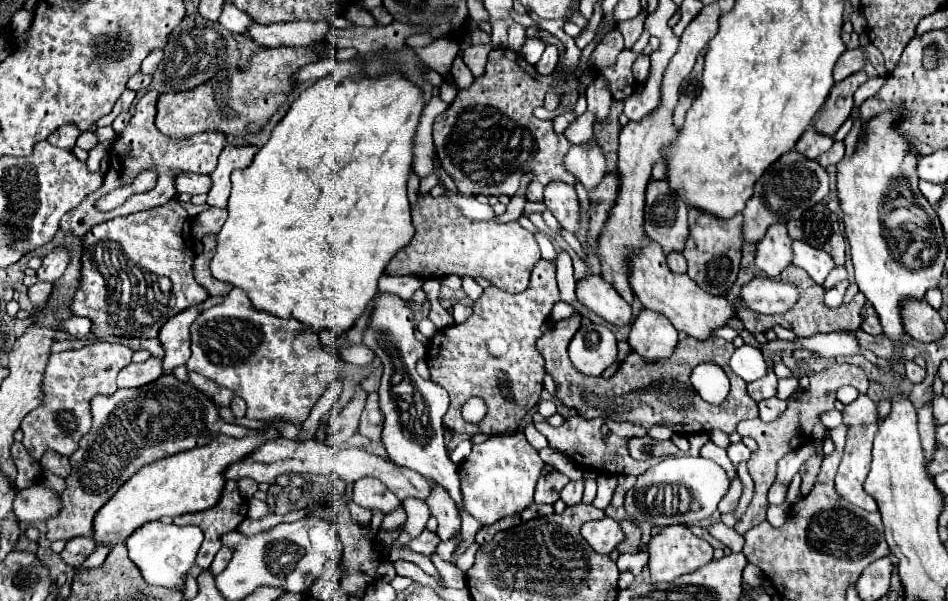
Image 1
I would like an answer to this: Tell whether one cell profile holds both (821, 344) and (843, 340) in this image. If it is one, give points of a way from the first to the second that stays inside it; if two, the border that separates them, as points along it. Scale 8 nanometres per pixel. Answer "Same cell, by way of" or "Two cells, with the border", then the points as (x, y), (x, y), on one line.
Same cell, by way of (832, 344)

